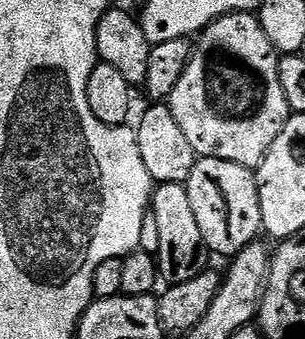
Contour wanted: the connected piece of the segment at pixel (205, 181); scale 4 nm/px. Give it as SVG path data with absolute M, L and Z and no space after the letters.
M208 156L196 159L193 174L189 174L186 182L189 203L193 206L193 215L197 218L197 227L201 230L201 238L205 242L208 253L226 258L238 256L245 246L256 243L260 239L263 219L261 218L261 198L259 197L259 181L256 173L245 166L237 166L237 162L225 162L221 158Z

